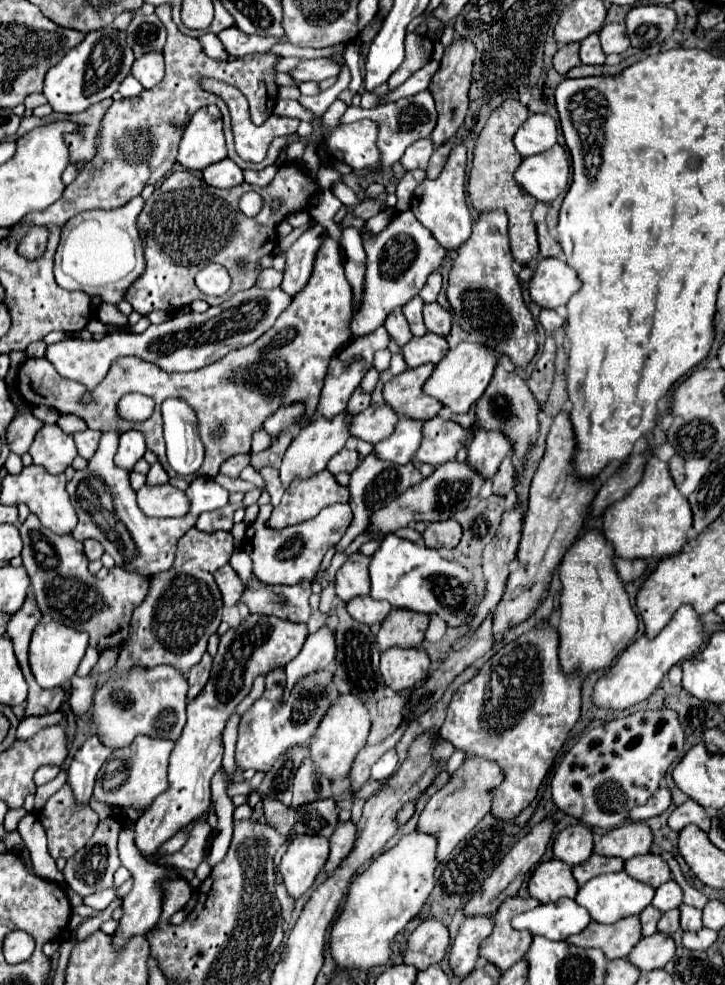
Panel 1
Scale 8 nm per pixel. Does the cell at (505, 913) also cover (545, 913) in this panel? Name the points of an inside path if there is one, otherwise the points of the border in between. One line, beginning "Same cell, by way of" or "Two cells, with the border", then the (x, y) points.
Two cells, with the border (533, 935), (528, 930), (517, 930), (512, 925), (512, 919), (516, 915), (532, 910), (533, 908), (537, 908), (537, 906), (539, 906), (540, 903)

